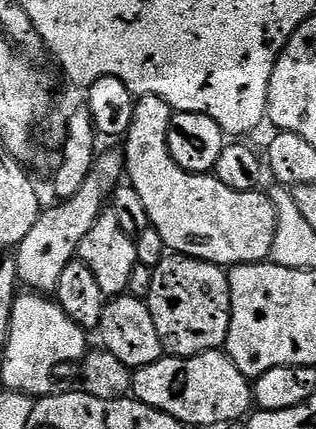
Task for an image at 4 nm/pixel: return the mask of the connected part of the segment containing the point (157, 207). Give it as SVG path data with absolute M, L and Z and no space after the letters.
M140 96L135 102L135 113L131 117L131 129L123 137L125 153L125 175L137 194L136 202L146 210L149 226L163 237L166 248L174 255L186 255L215 263L226 269L238 263L263 263L273 254L277 210L271 205L268 194L260 190L236 191L227 189L212 173L196 175L184 171L171 157L167 145L167 133L173 123L175 112L163 101L163 97Z

